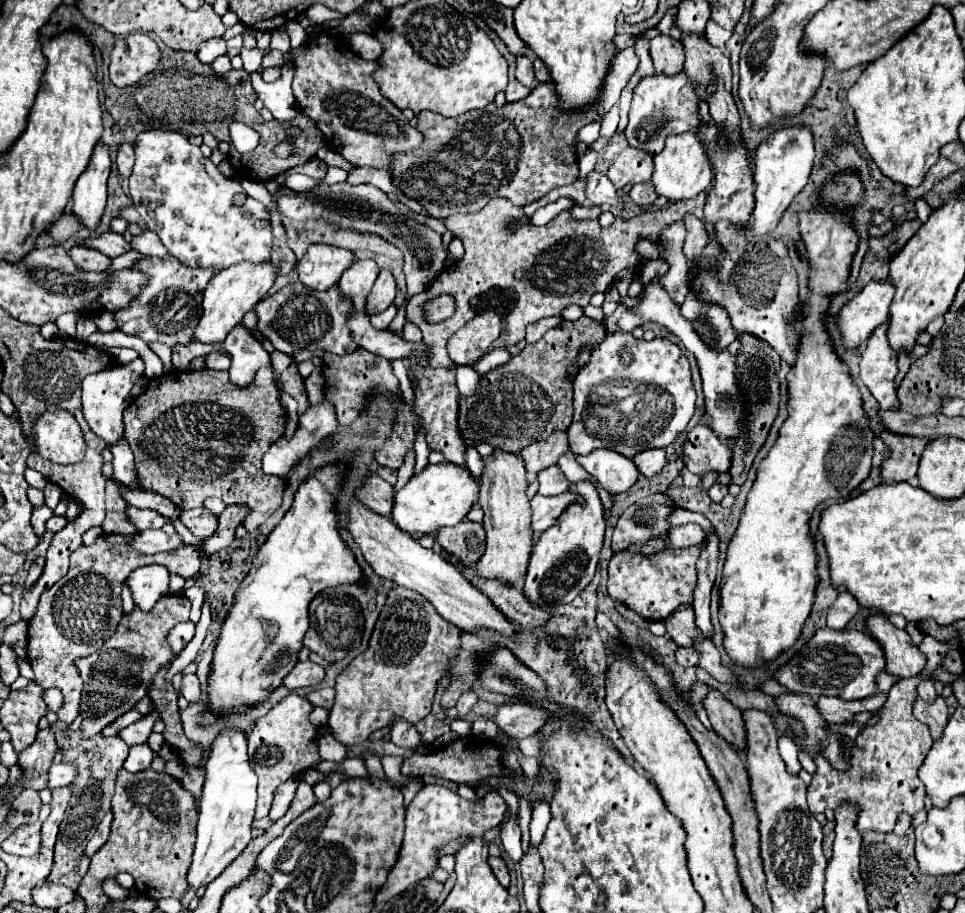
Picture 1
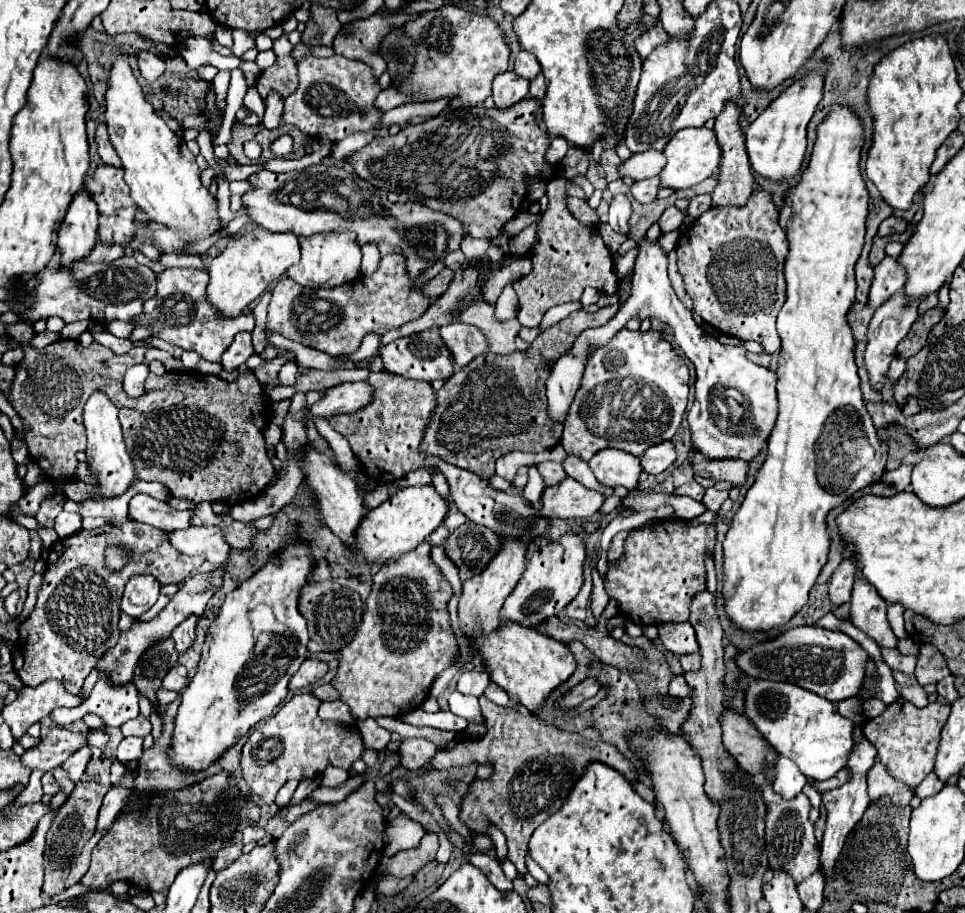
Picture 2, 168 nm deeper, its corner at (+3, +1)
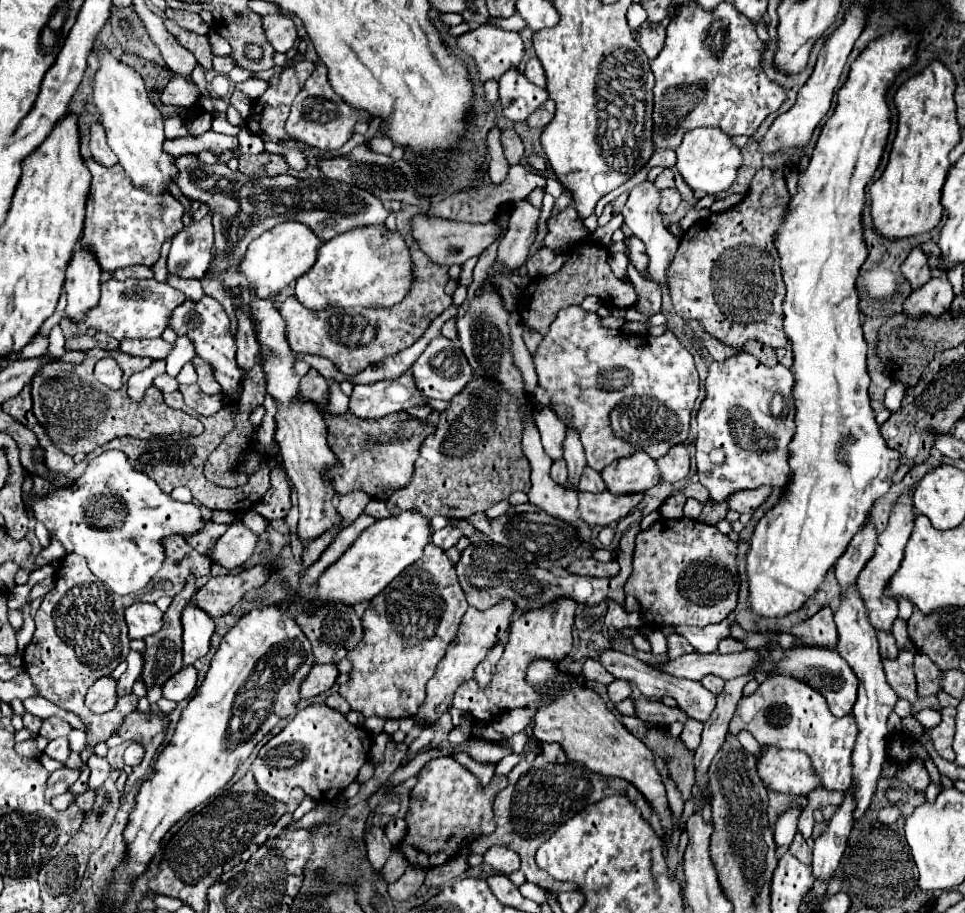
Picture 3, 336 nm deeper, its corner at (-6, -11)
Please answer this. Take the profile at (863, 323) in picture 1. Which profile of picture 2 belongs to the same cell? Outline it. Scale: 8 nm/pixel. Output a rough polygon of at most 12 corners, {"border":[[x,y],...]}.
{"border":[[893,257],[875,267],[867,305],[877,309],[903,291],[907,277]]}

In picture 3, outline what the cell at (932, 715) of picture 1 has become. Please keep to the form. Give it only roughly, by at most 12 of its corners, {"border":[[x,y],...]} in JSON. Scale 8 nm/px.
{"border":[[914,651],[882,659],[890,687],[910,703],[918,699]]}

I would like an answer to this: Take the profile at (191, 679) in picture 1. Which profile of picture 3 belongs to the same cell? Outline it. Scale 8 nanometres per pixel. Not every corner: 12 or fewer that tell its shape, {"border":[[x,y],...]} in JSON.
{"border":[[182,667],[164,685],[170,701],[188,699],[198,681],[196,667]]}

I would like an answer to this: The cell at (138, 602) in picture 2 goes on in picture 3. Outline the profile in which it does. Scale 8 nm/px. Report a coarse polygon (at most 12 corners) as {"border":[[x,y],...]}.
{"border":[[134,603],[124,613],[130,639],[162,629],[154,603]]}

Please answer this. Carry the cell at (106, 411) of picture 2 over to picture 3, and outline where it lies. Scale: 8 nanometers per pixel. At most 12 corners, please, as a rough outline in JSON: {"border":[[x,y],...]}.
{"border":[[122,451],[24,503],[116,595],[206,525]]}

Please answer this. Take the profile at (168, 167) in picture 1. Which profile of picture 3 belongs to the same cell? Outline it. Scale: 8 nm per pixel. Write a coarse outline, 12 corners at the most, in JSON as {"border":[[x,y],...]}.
{"border":[[98,49],[94,105],[136,187],[168,193],[162,115],[142,77]]}

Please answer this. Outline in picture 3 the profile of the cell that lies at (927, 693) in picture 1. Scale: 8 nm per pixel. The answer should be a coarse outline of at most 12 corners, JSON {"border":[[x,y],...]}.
{"border":[[876,631],[880,655],[896,657],[898,647],[890,631]]}

